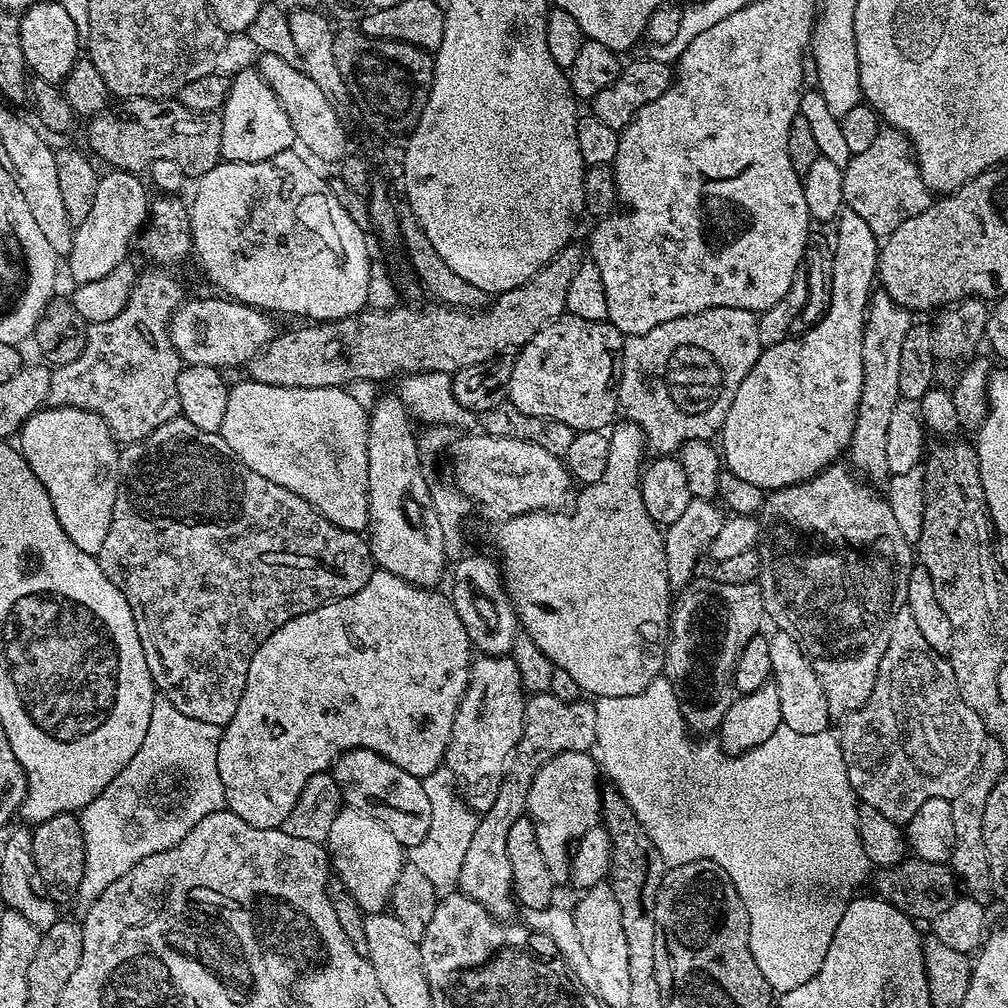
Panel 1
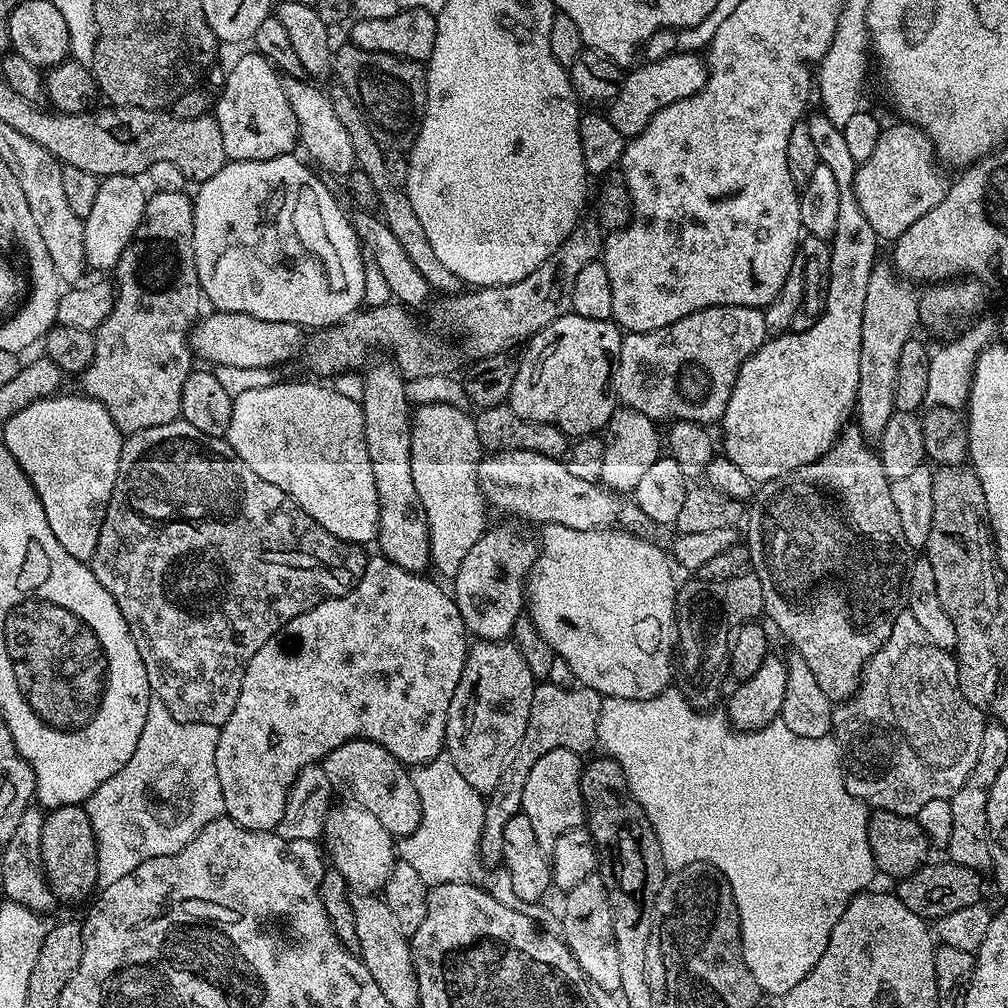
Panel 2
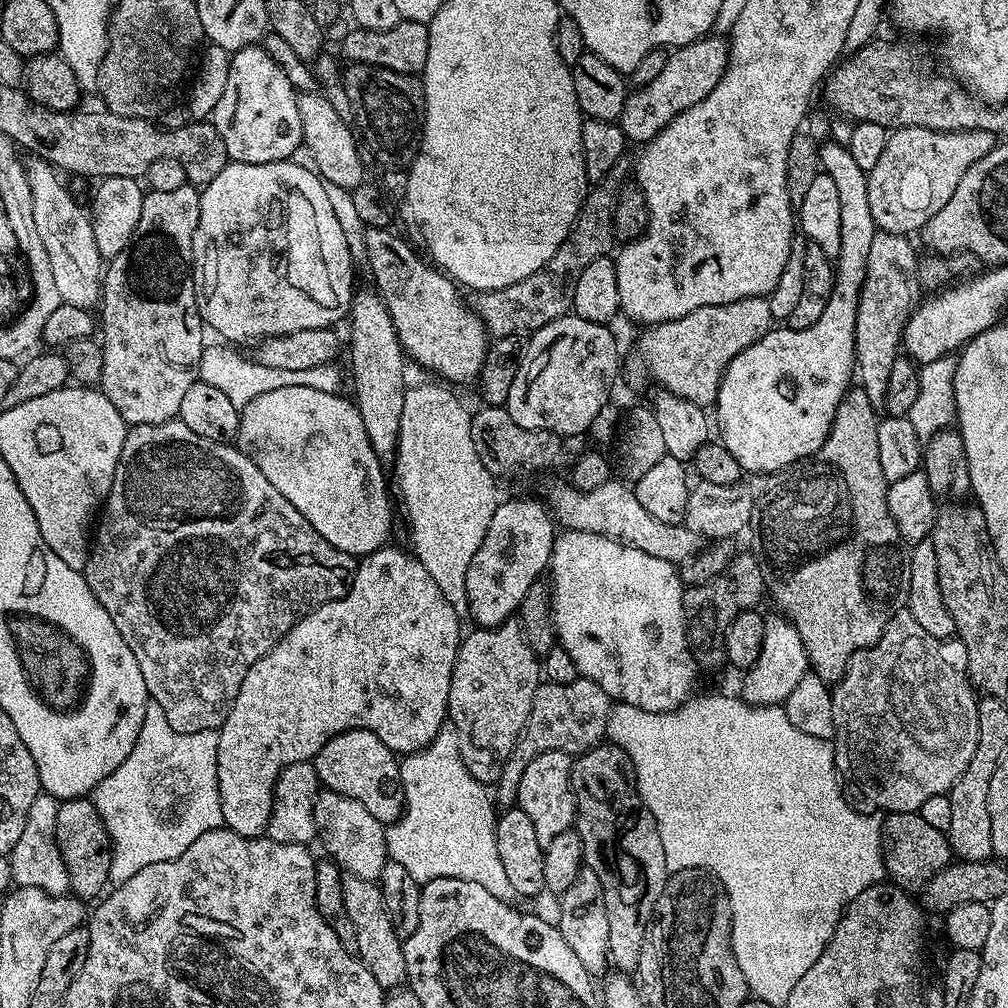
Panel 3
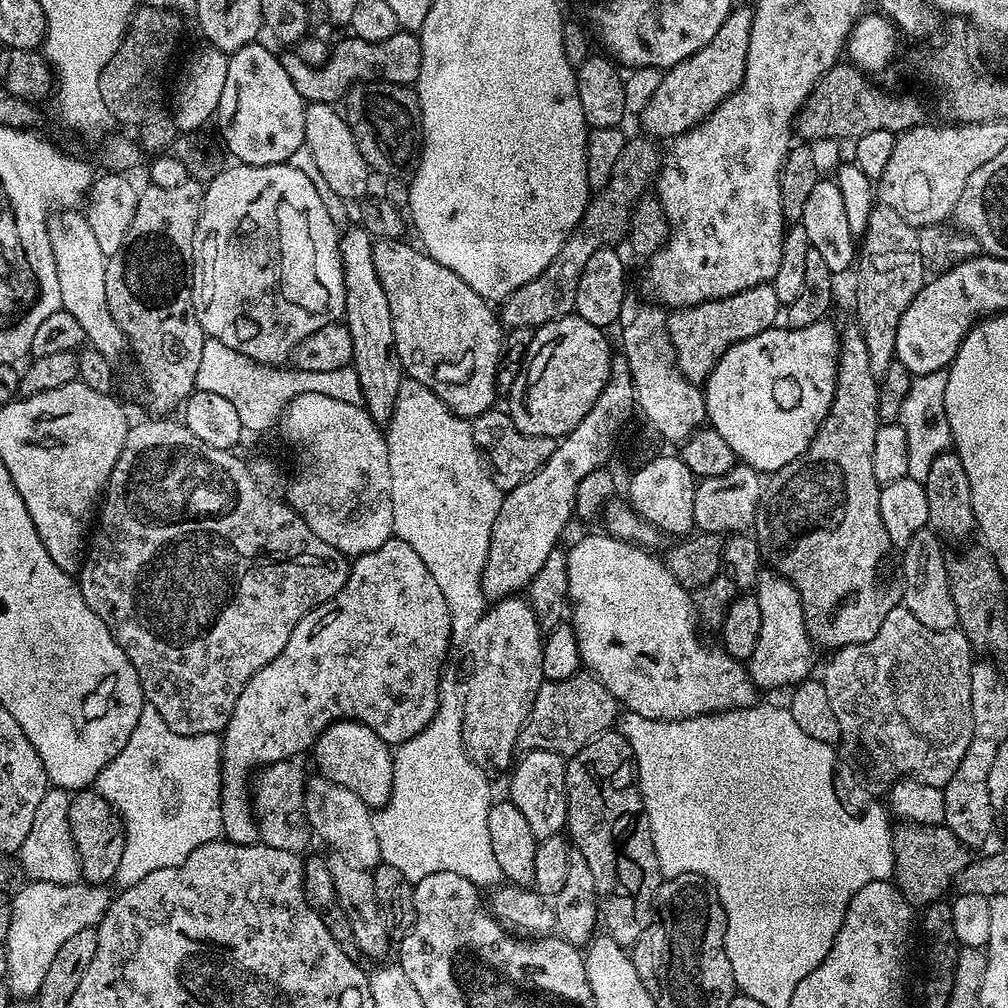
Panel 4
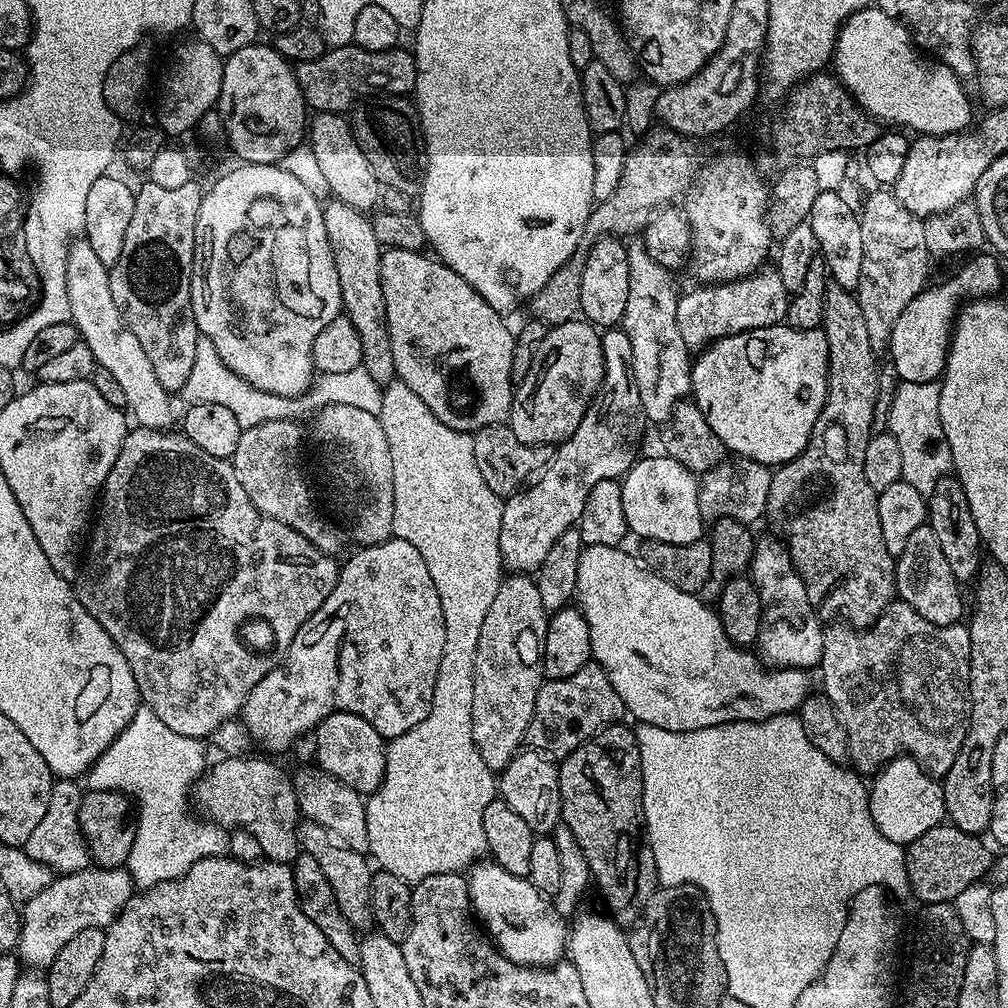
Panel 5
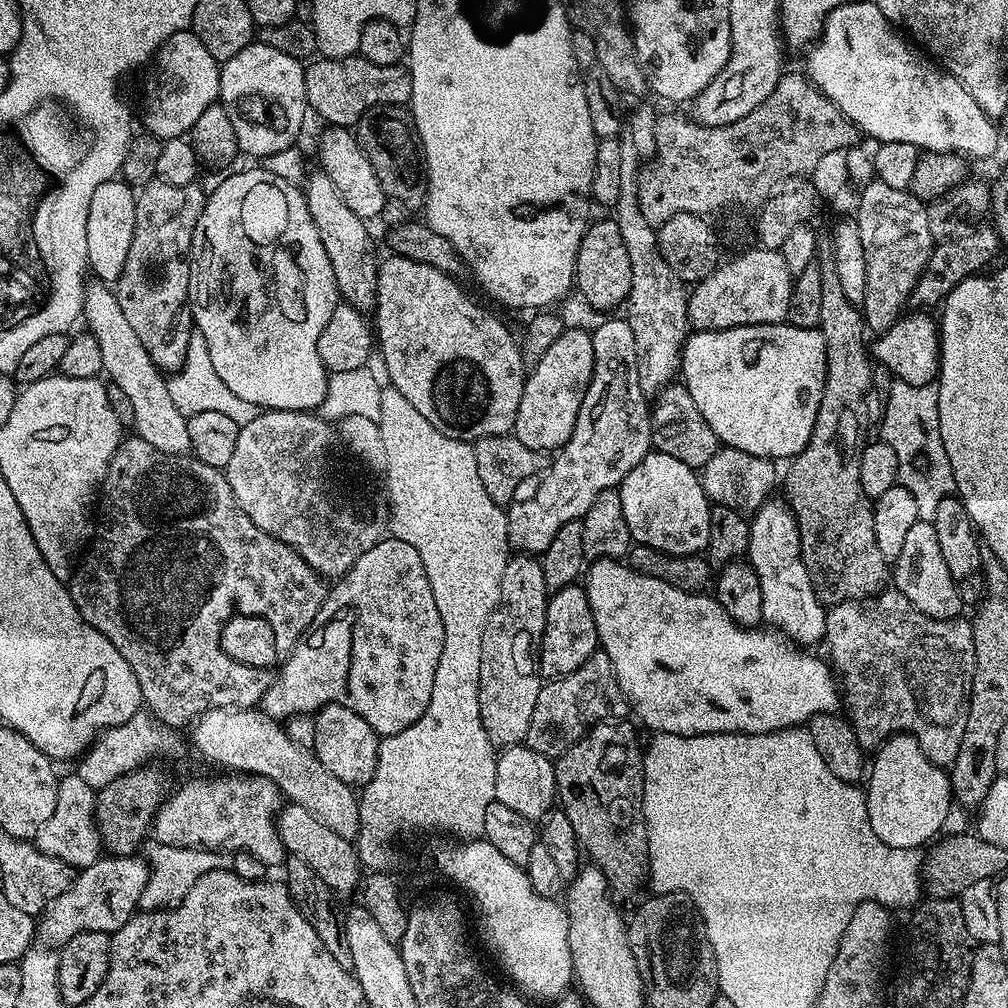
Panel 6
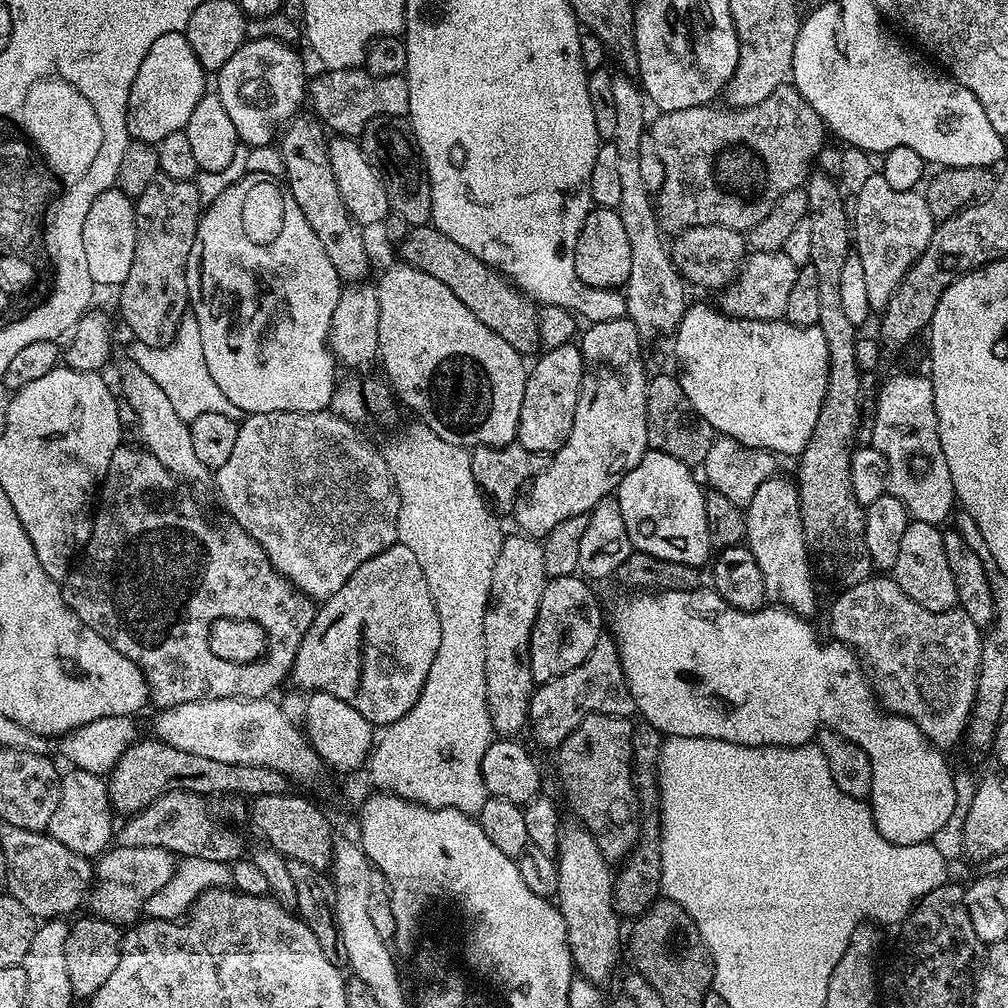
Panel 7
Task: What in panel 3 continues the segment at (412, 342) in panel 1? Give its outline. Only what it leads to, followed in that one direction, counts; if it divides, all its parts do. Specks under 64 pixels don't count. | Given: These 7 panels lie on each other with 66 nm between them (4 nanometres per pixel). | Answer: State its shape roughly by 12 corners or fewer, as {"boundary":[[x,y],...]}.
{"boundary":[[593,187],[542,270],[477,292],[489,337],[572,312],[574,286],[613,251],[616,192]]}

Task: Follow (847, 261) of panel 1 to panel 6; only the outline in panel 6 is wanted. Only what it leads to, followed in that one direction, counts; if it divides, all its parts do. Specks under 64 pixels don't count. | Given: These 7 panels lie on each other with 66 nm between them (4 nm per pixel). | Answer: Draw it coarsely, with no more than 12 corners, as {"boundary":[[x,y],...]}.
{"boundary":[[819,327],[693,331],[682,382],[721,445],[787,461],[826,378]]}

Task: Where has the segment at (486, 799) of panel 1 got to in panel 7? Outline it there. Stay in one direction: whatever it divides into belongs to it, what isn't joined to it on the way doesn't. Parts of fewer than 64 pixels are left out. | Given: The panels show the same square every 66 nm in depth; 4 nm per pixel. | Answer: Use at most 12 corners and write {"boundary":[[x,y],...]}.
{"boundary":[[505,535],[484,619],[493,733],[525,731],[543,543]]}

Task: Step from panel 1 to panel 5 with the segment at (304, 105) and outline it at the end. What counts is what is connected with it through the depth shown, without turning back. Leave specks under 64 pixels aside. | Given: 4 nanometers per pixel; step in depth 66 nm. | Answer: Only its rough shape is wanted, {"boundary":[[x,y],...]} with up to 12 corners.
{"boundary":[[316,112],[306,128],[331,195],[371,213],[382,185],[349,117]]}

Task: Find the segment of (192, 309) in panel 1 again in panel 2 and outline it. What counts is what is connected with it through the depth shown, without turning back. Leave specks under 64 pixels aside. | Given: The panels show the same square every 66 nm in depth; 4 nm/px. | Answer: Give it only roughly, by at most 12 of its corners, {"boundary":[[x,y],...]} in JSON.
{"boundary":[[209,311],[188,347],[212,366],[275,369],[306,348],[299,324]]}

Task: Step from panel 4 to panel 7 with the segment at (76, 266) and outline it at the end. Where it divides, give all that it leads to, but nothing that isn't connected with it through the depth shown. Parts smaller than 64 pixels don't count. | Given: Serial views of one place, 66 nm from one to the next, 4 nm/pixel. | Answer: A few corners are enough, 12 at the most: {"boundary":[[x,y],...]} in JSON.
{"boundary":[[137,366],[123,399],[141,422],[143,447],[177,481],[210,470],[194,455],[189,421]]}

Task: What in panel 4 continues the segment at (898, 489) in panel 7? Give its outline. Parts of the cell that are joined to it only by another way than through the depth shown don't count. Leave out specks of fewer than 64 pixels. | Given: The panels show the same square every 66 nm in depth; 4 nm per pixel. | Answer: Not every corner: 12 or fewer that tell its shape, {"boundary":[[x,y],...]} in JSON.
{"boundary":[[947,371],[915,377],[898,423],[910,478],[952,448]]}

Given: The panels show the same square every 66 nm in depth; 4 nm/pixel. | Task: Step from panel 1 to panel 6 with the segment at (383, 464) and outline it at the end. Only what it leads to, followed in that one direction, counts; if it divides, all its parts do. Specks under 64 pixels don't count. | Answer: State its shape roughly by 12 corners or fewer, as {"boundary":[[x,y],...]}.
{"boundary":[[325,172],[302,191],[336,291],[376,307],[380,260],[369,225]]}

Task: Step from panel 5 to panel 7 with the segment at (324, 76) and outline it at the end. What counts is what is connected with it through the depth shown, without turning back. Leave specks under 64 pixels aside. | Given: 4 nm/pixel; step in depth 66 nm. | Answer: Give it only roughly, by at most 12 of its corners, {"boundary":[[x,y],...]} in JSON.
{"boundary":[[324,70],[311,111],[329,133],[359,138],[379,116],[407,117],[403,75]]}

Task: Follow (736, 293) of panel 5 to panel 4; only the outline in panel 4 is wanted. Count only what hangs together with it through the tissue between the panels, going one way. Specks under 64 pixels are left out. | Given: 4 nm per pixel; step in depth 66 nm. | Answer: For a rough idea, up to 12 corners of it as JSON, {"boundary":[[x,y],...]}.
{"boundary":[[771,284],[669,311],[680,373],[703,385],[731,344],[773,327]]}

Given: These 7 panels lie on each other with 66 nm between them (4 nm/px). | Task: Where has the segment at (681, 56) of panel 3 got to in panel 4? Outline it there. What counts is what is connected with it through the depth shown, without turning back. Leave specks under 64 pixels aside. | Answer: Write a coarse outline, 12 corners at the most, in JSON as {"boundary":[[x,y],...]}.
{"boundary":[[752,8],[667,69],[641,129],[690,131],[744,81]]}

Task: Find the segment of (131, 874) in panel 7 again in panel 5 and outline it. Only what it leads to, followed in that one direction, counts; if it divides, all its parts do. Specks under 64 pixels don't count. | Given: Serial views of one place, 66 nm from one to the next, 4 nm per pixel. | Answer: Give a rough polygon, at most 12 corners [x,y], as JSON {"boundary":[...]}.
{"boundary":[[124,868],[57,875],[22,908],[18,956],[47,970],[132,901]]}

